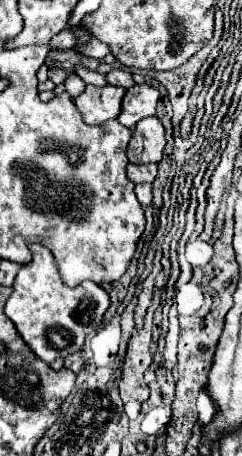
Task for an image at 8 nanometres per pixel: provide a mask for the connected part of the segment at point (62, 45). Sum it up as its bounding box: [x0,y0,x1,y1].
[49,28,77,50]

